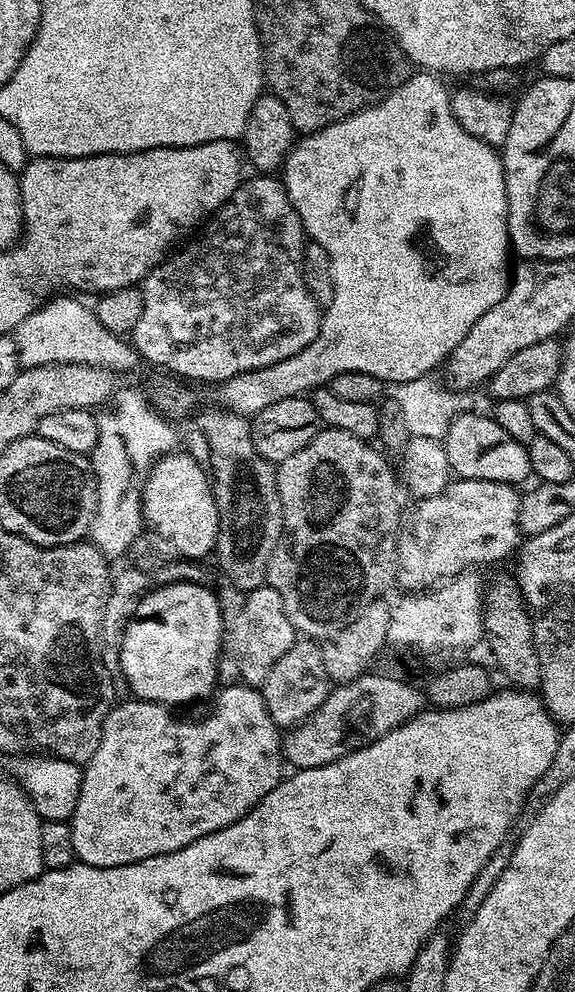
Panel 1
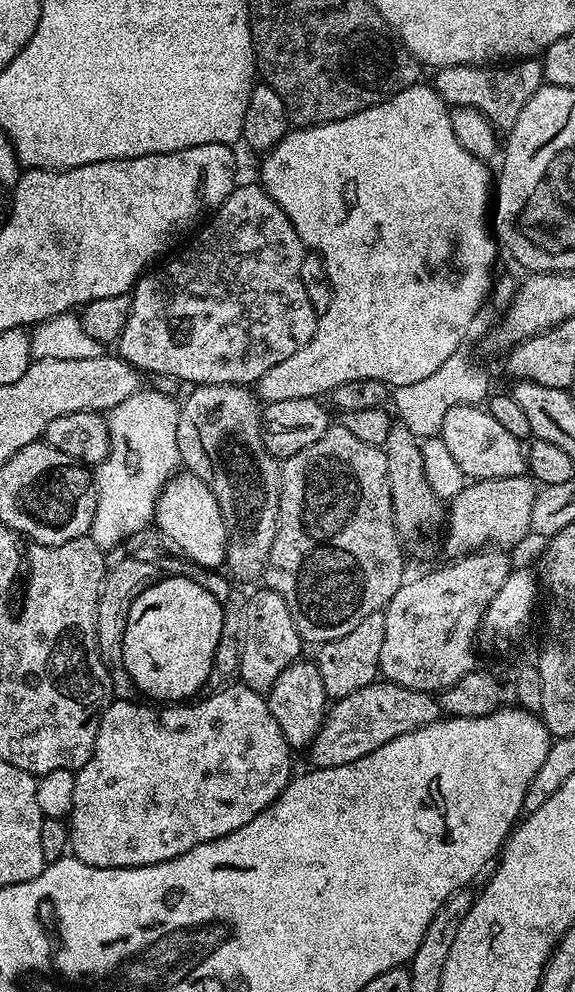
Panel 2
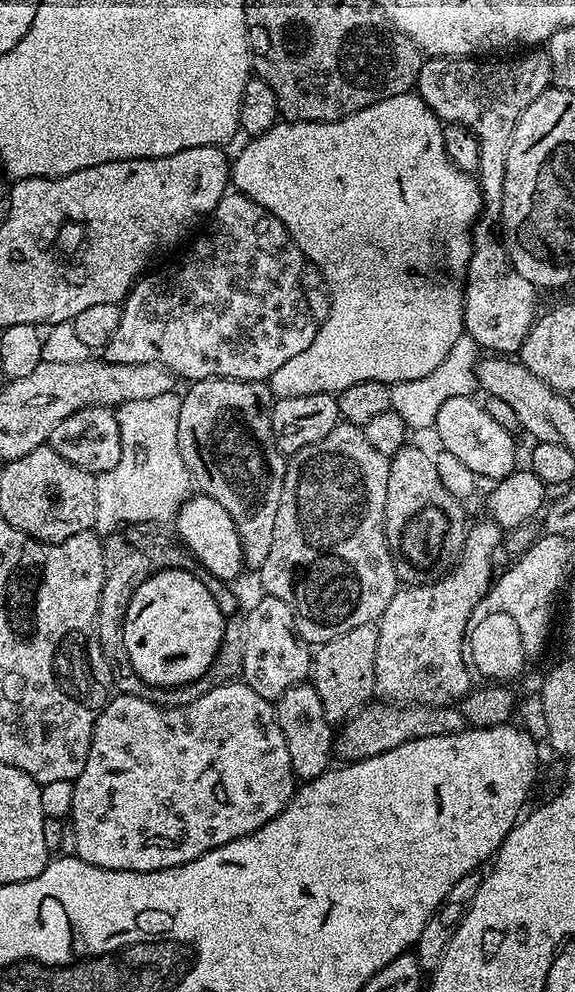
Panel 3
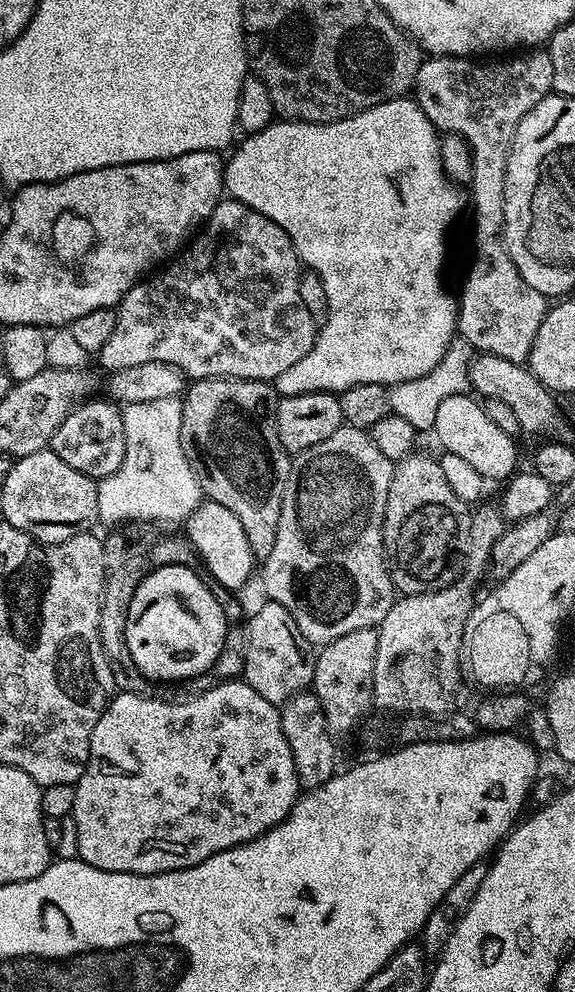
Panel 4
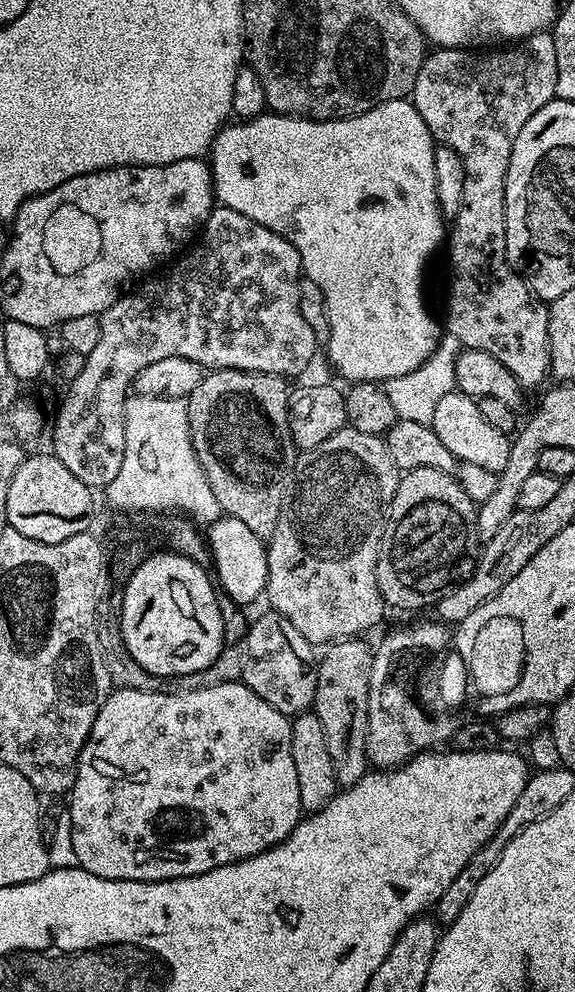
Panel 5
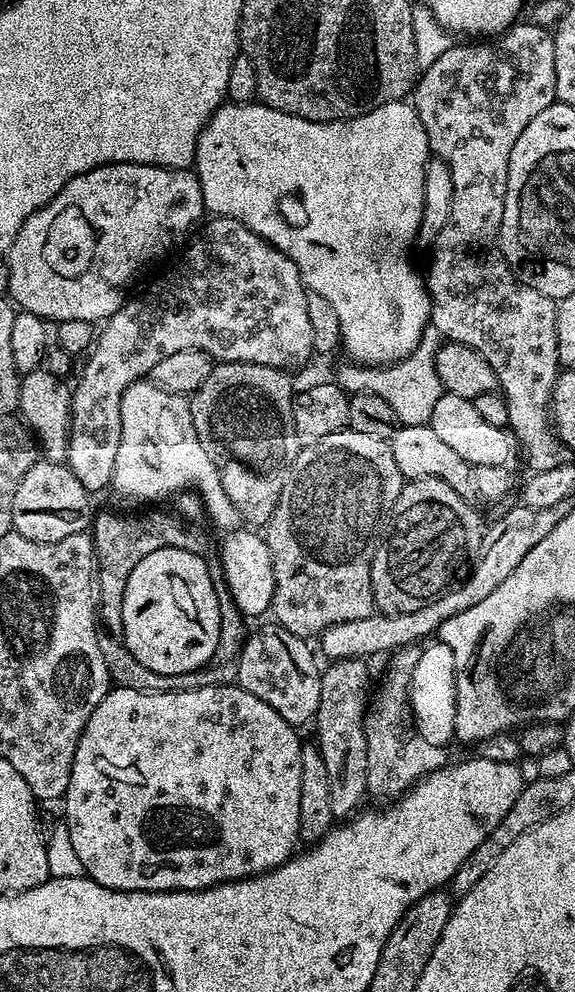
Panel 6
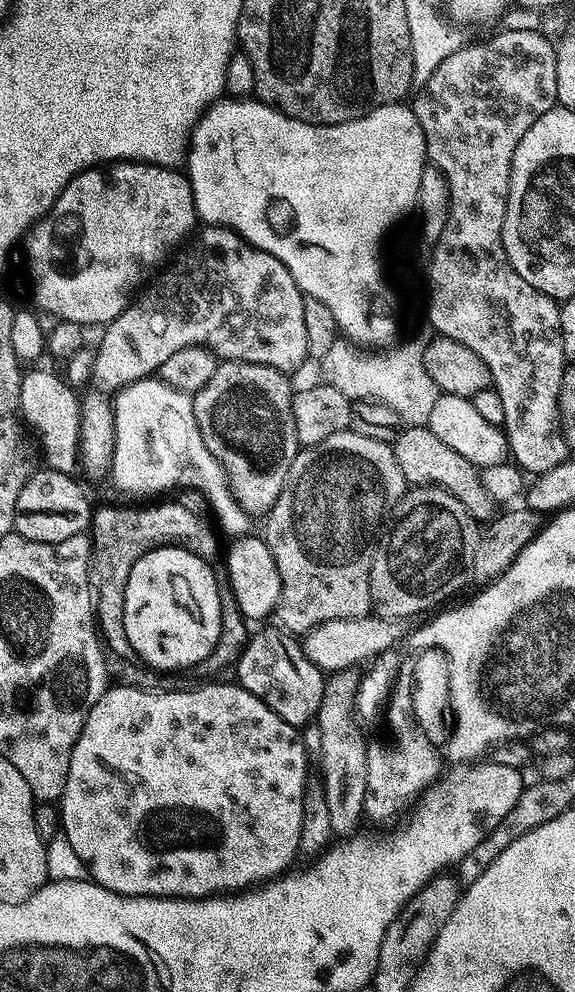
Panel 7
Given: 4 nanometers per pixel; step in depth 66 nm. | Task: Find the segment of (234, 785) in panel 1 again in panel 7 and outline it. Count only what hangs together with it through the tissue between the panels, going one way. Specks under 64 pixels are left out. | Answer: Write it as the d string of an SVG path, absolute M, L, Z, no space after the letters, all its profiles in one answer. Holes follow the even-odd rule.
M231 683L232 684L204 684L201 688L190 689L189 692L112 686L102 694L102 698L98 698L98 702L94 702L94 706L82 726L78 742L70 754L70 774L66 778L66 790L58 801L58 807L60 810L62 834L70 842L74 854L78 854L78 858L82 858L82 862L88 867L89 877L91 877L95 883L101 884L106 890L116 892L120 896L165 896L175 897L181 900L199 900L201 898L219 897L221 894L236 894L241 890L251 889L253 886L263 886L267 884L268 881L285 875L285 873L291 869L288 867L291 866L292 859L297 859L300 850L302 814L304 813L304 801L306 799L306 793L304 793L304 791L308 788L308 759L310 759L310 753L304 746L304 741L301 733L298 731L297 725L291 724L290 722L282 722L282 718L278 718L278 714L274 714L274 710L270 710L270 706L266 706L266 702L254 698L254 694L250 694L245 688L240 687L239 683Z

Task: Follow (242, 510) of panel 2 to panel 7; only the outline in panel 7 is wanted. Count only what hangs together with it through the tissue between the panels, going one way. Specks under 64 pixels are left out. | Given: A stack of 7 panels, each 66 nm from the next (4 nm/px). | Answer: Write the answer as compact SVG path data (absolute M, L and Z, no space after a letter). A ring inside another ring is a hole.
M224 360L217 363L210 382L206 382L206 386L192 396L194 418L198 422L202 442L206 442L210 454L214 454L214 458L223 466L236 501L250 514L266 514L272 509L278 494L282 494L286 474L302 447L296 440L292 409L294 387L288 380L291 379L285 373L265 364Z

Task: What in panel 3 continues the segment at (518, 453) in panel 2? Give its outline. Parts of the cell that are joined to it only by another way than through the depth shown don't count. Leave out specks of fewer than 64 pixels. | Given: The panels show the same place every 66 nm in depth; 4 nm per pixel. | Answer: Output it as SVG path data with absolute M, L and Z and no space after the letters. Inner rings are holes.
M472 396L450 398L450 402L438 410L438 418L434 425L434 433L440 439L439 447L443 451L454 454L469 470L474 470L478 478L484 476L488 482L504 479L510 473L517 471L516 444L513 433L502 430L490 414L486 414L483 403Z

